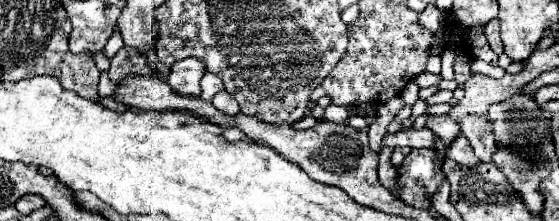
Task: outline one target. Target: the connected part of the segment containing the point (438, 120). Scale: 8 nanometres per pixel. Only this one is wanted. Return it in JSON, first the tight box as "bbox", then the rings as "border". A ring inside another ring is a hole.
{"bbox":[424,104,460,144],"border":[[[438,104],[438,106],[428,106],[424,112],[426,116],[432,116],[426,126],[440,140],[444,140],[444,144],[450,144],[460,133],[459,124],[447,117],[450,108],[452,108],[452,104]]]}

